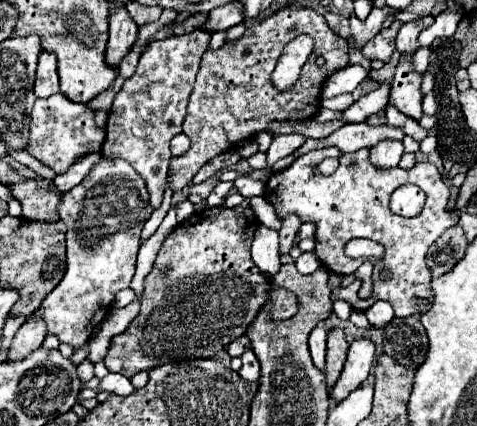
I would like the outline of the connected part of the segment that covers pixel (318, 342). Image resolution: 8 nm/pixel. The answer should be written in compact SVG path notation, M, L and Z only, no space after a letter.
M318 325L318 327L314 327L314 329L312 329L310 339L308 339L312 361L314 361L314 365L316 365L320 371L324 371L324 357L326 357L326 333L328 333L328 329L324 329L322 325Z

